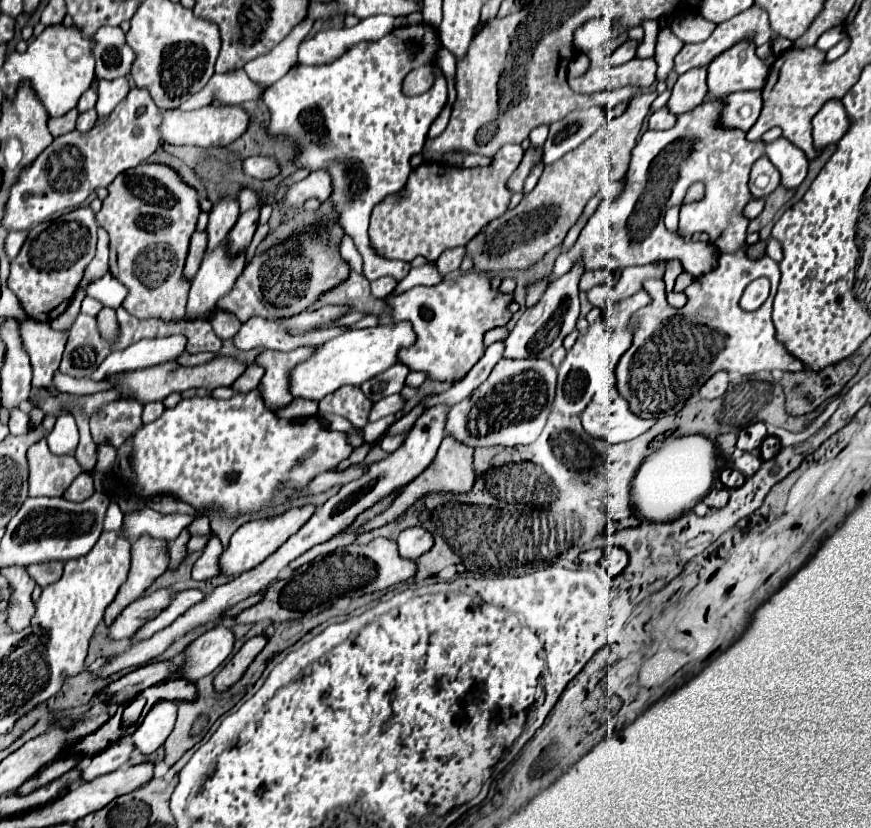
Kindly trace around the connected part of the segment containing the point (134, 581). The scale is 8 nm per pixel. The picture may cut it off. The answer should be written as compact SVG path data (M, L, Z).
M140 537L131 545L131 566L125 583L106 608L104 622L110 626L114 619L133 601L141 597L152 581L168 567L166 541Z

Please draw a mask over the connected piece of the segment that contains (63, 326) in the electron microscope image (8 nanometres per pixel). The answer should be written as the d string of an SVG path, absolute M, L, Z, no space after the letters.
M82 280L80 282L79 289L75 293L66 311L62 315L50 322L50 325L53 329L66 332L71 328L80 312L81 303L84 297L86 297L86 287L90 283L91 281L86 280Z

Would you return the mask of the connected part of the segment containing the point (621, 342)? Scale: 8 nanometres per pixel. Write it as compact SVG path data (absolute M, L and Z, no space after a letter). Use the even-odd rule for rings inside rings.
M642 289L634 293L628 299L622 299L614 305L606 307L606 317L602 321L596 321L588 327L584 335L580 335L574 343L574 347L566 353L566 359L558 367L558 389L556 389L556 409L564 415L578 415L584 411L584 407L590 403L598 387L604 385L604 381L612 381L616 385L616 363L622 357L622 353L630 347L634 325L632 317L642 307L650 305L650 295Z

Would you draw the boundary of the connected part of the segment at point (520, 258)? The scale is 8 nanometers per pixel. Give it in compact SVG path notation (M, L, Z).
M656 91L636 95L620 117L606 121L580 147L548 165L536 187L524 195L524 199L514 209L490 221L486 229L468 241L466 257L474 261L474 269L480 273L528 269L536 265L550 249L554 249L554 241L562 241L566 237L564 229L570 229L572 223L578 221L588 199L598 193L600 183L606 179L618 179L626 173L626 163L630 163L642 121L656 97Z

